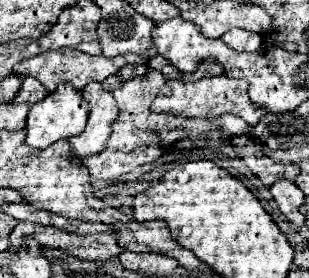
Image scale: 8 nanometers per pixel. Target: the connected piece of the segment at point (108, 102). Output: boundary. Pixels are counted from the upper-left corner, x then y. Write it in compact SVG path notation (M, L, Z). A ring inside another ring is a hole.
M90 82L82 90L82 96L90 104L88 124L80 136L72 136L72 140L68 140L78 158L92 156L106 146L108 136L112 134L112 124L120 112L112 92L106 92L102 82Z

